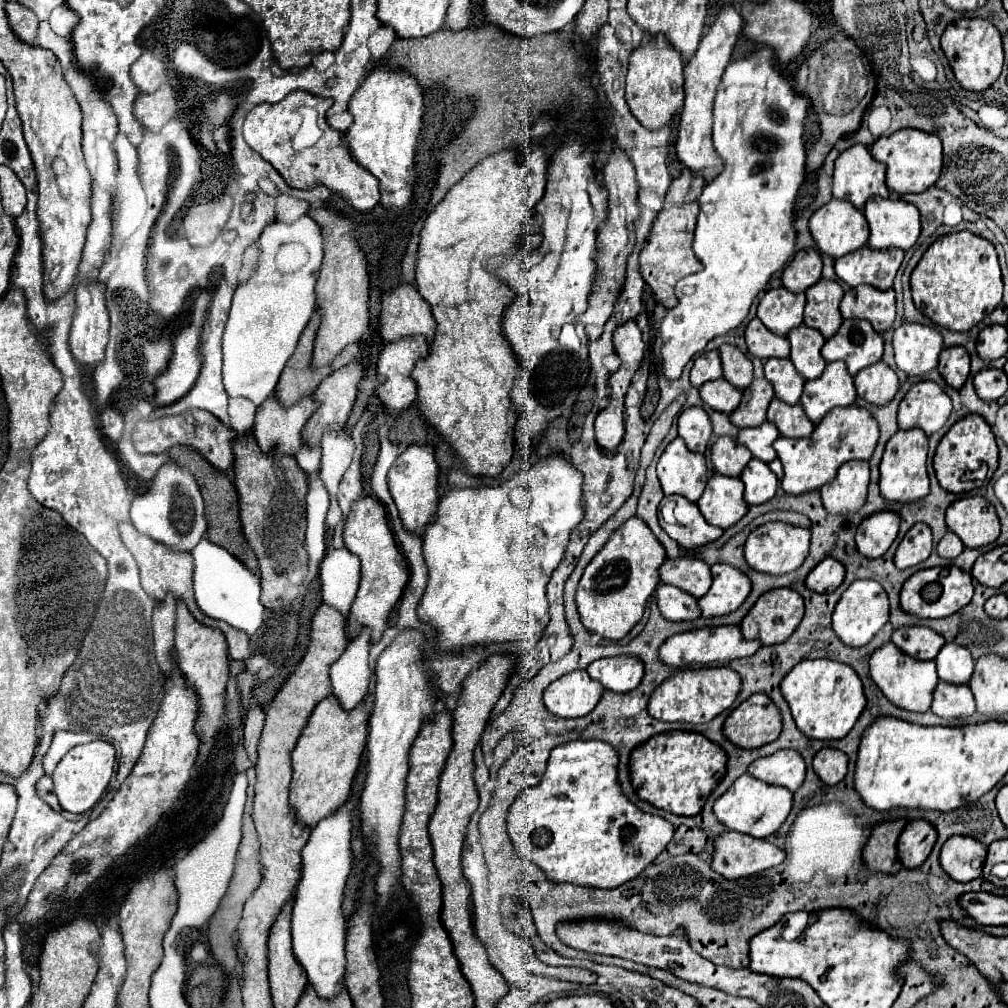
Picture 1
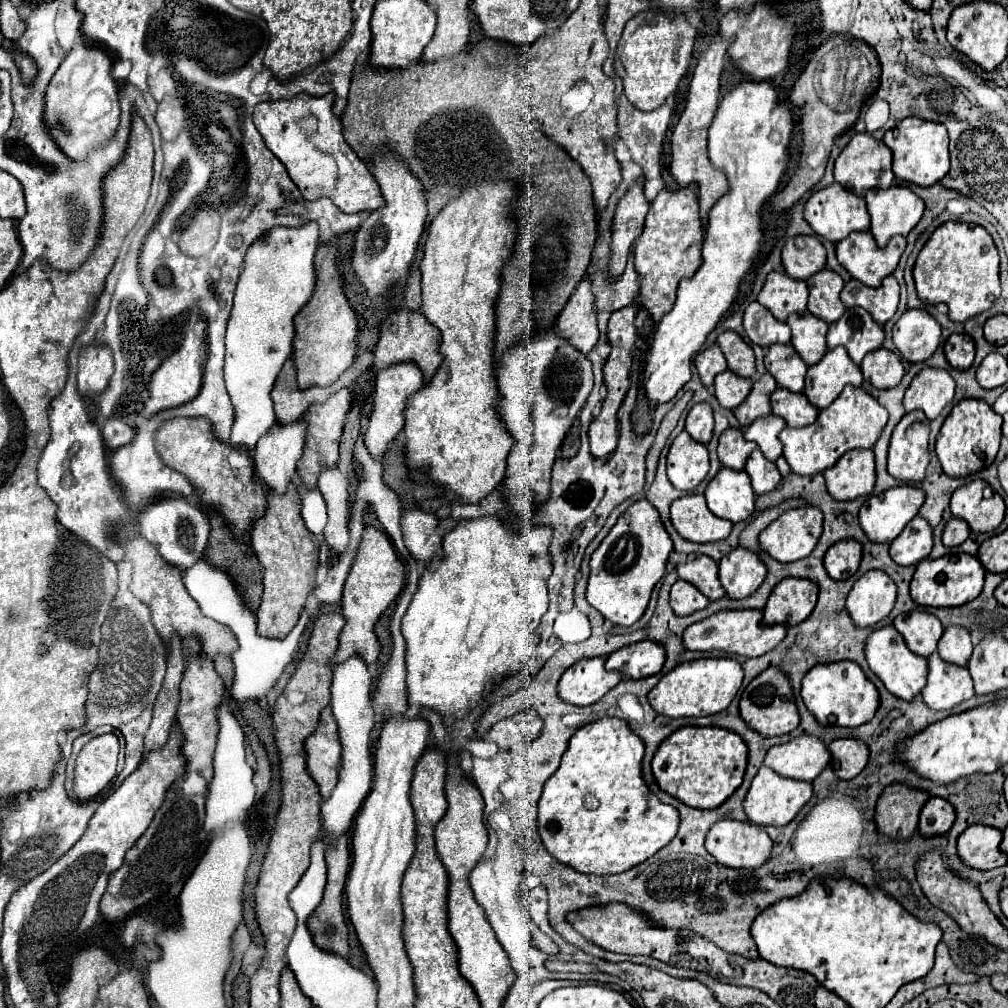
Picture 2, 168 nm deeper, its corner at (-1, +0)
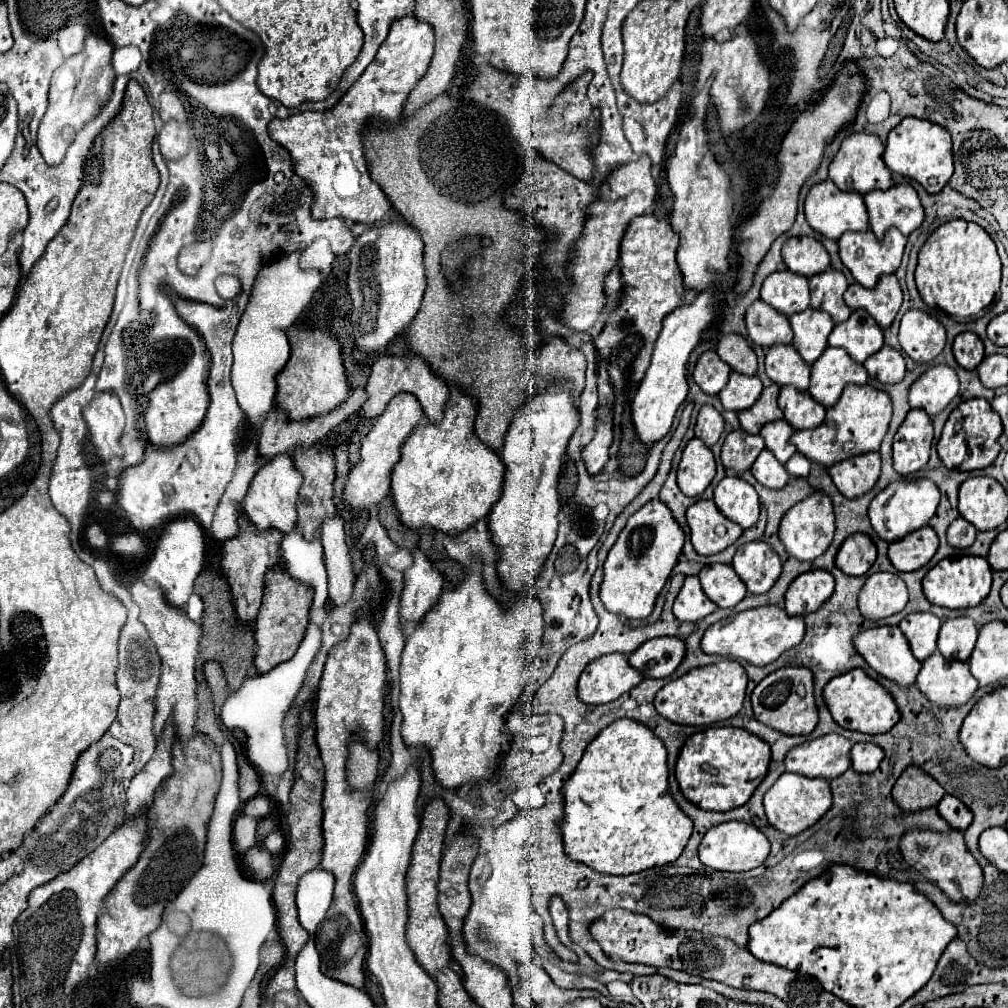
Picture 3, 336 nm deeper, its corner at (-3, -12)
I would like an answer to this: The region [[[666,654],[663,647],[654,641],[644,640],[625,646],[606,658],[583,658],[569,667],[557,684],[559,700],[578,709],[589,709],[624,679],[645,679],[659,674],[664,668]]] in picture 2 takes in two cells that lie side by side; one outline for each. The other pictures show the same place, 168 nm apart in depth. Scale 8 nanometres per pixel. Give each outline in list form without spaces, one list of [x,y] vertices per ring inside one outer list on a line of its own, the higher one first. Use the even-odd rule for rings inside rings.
[[[644,640],[625,646],[606,657],[606,671],[619,672],[624,679],[645,679],[659,674],[666,654],[654,641]]]
[[[583,658],[569,667],[557,684],[559,700],[578,709],[589,709],[617,685],[621,673],[606,671],[606,658]]]

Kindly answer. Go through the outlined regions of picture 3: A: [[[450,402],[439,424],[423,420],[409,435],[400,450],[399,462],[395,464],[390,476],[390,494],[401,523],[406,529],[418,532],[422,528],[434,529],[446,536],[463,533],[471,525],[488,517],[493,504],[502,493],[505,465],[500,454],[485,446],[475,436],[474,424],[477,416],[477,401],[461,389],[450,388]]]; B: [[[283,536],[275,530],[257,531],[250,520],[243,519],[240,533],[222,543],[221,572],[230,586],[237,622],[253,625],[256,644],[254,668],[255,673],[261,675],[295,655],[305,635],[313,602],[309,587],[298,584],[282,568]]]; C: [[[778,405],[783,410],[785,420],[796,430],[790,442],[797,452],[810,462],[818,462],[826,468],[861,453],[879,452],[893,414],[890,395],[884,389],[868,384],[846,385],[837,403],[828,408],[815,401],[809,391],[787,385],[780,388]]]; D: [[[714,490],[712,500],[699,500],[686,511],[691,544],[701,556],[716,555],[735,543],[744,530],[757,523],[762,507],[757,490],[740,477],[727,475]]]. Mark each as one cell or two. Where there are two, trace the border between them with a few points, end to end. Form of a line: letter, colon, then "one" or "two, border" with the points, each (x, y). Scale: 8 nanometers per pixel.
A: one
B: two, border (280, 563), (264, 575), (265, 582), (262, 602), (253, 624)
C: two, border (826, 408), (824, 418), (819, 424), (813, 428), (796, 430)
D: two, border (713, 500), (714, 504), (727, 517), (744, 529)

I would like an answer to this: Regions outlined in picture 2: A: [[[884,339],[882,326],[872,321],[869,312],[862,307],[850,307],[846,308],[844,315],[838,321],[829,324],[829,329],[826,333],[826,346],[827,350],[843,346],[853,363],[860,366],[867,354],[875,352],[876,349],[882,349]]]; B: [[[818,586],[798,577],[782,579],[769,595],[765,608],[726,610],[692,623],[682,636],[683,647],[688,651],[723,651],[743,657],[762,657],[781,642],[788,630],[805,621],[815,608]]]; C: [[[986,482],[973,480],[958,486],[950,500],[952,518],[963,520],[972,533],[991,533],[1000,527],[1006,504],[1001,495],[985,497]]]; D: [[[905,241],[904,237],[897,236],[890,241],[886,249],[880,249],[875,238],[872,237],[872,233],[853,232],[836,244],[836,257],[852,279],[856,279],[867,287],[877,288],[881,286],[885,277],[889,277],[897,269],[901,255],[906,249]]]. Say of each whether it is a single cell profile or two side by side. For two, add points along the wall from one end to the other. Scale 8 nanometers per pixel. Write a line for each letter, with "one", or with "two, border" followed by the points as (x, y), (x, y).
A: one
B: two, border (762, 611), (761, 622), (763, 624), (783, 624), (788, 629)
C: one
D: one

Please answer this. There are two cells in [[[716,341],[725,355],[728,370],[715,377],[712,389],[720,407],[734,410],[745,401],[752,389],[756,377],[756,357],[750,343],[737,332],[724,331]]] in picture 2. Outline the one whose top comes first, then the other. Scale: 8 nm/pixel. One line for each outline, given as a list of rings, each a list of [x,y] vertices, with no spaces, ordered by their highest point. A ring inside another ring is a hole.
[[[727,330],[718,335],[716,341],[725,355],[728,370],[736,373],[739,377],[755,379],[756,357],[747,340],[743,340],[737,332]]]
[[[726,370],[715,377],[712,389],[720,407],[734,410],[740,403],[745,401],[753,383],[754,379],[739,377],[731,370]]]

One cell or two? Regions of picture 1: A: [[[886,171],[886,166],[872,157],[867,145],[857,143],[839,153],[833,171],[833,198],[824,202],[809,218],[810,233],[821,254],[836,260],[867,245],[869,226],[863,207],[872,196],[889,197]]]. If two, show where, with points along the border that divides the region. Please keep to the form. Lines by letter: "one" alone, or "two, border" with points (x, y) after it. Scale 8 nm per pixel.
A: two, border (833, 198), (837, 197), (848, 200), (855, 207), (862, 210)

